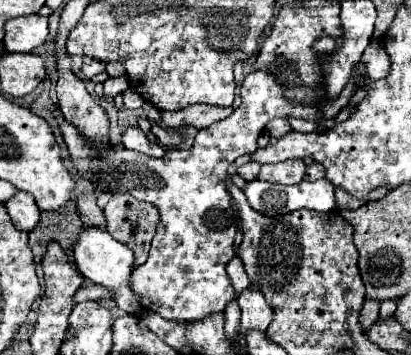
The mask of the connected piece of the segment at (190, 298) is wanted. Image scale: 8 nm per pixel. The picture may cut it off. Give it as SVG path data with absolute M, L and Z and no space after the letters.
M254 71L250 73L240 89L240 95L244 95L242 105L226 119L212 123L210 127L198 131L194 147L188 151L174 149L166 151L164 157L152 159L142 153L134 153L130 149L118 149L116 151L116 191L132 193L140 201L150 201L158 207L160 223L156 227L156 235L152 241L152 249L148 255L148 261L132 271L132 293L138 293L140 305L146 311L154 311L162 315L164 319L180 321L180 323L192 323L198 319L204 319L212 313L222 313L226 305L234 299L234 287L230 285L226 263L236 255L234 249L234 235L236 235L236 213L232 207L230 193L226 189L226 171L230 163L246 153L254 153L258 149L256 141L264 129L264 125L274 117L298 117L308 119L314 123L322 123L324 119L318 113L318 107L324 103L312 103L312 105L294 105L284 97L284 87L278 83L276 75L268 71Z

